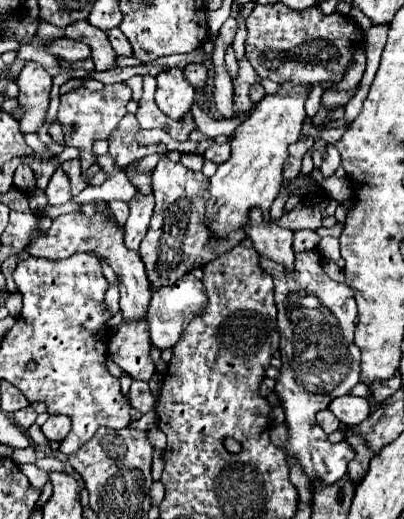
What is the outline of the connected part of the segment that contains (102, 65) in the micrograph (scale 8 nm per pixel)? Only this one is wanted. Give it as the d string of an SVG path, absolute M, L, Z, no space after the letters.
M81 21L81 23L72 23L65 29L57 29L57 31L46 31L46 23L41 23L39 29L35 34L34 39L45 39L52 41L58 37L71 37L71 39L77 39L77 41L83 41L85 45L89 45L91 53L93 53L93 61L95 61L95 69L97 71L109 71L109 69L115 69L117 65L117 55L107 39L107 35L103 31L99 31L97 27L89 25L87 21Z

